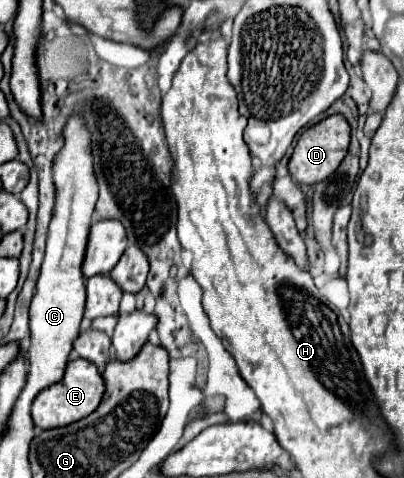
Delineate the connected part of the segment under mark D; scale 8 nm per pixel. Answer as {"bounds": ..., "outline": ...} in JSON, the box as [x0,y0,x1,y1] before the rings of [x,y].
{"bounds":[289,115,349,185],"outline":[[[331,115],[315,125],[311,125],[307,131],[301,133],[293,155],[289,159],[289,175],[295,183],[301,185],[315,185],[319,181],[325,181],[343,161],[349,147],[349,123],[343,119],[343,115]]]}

